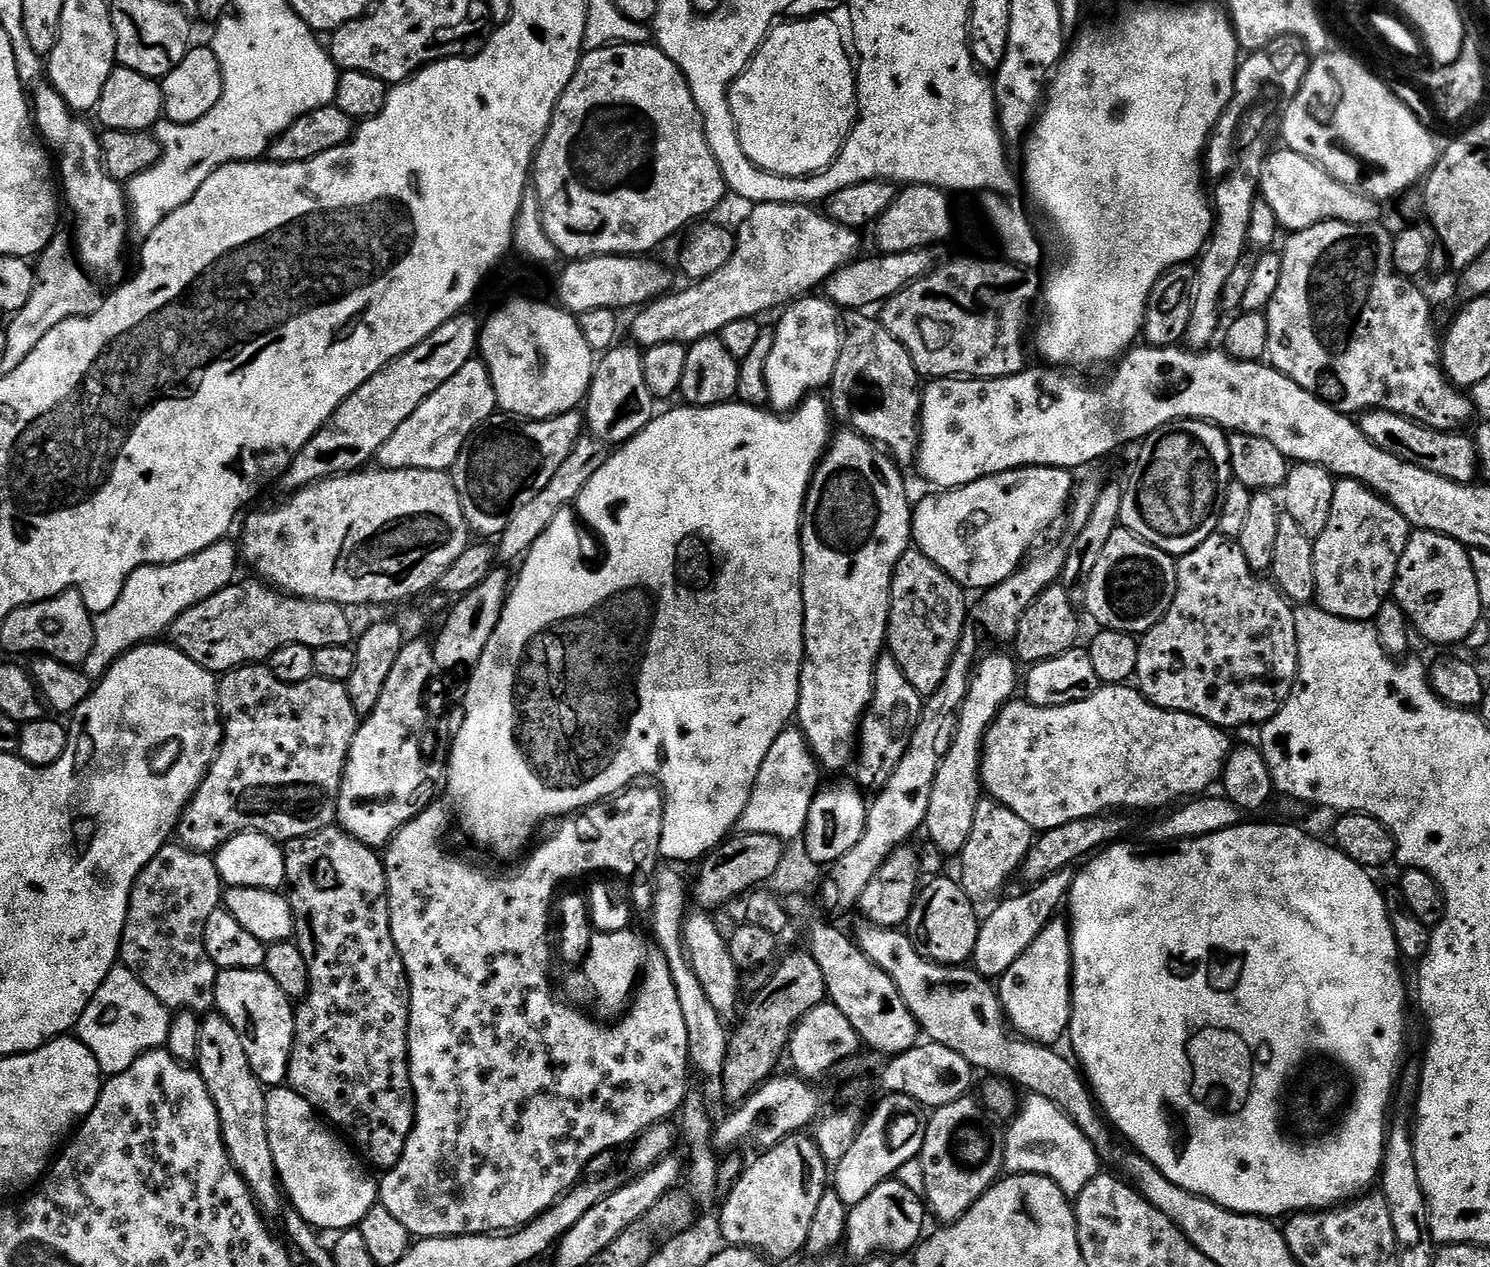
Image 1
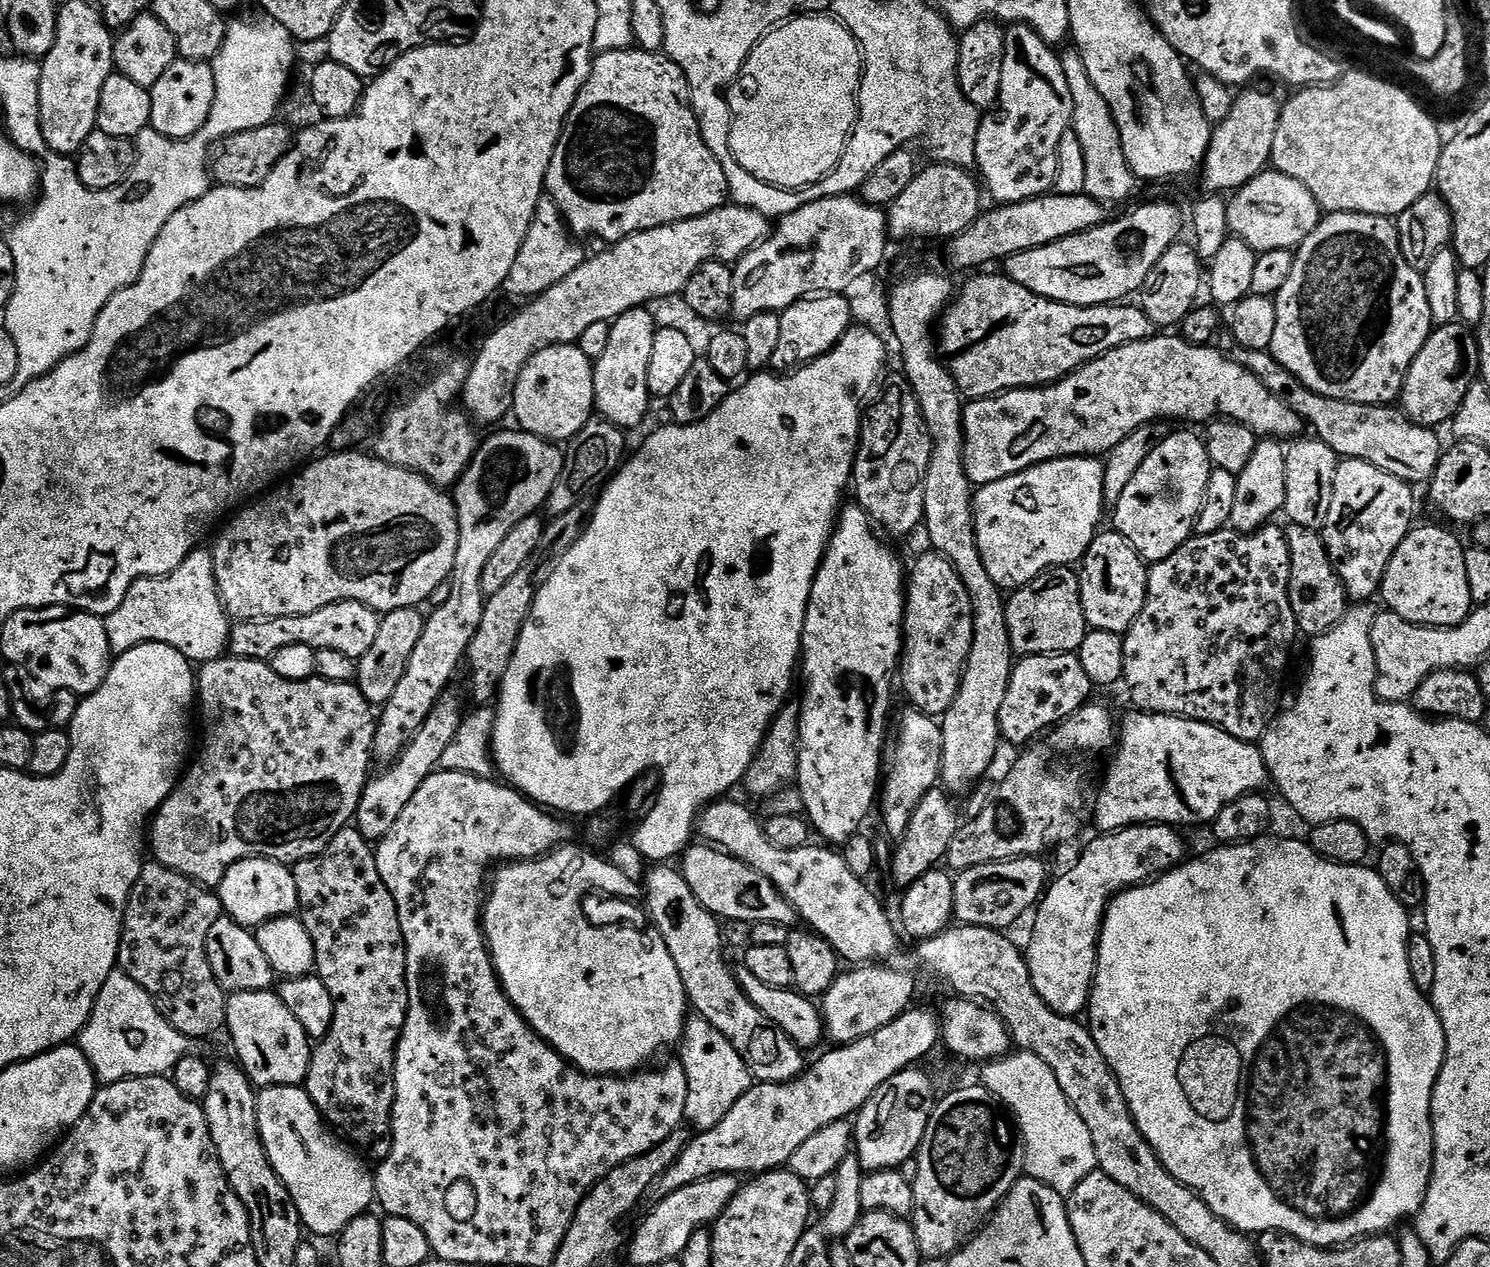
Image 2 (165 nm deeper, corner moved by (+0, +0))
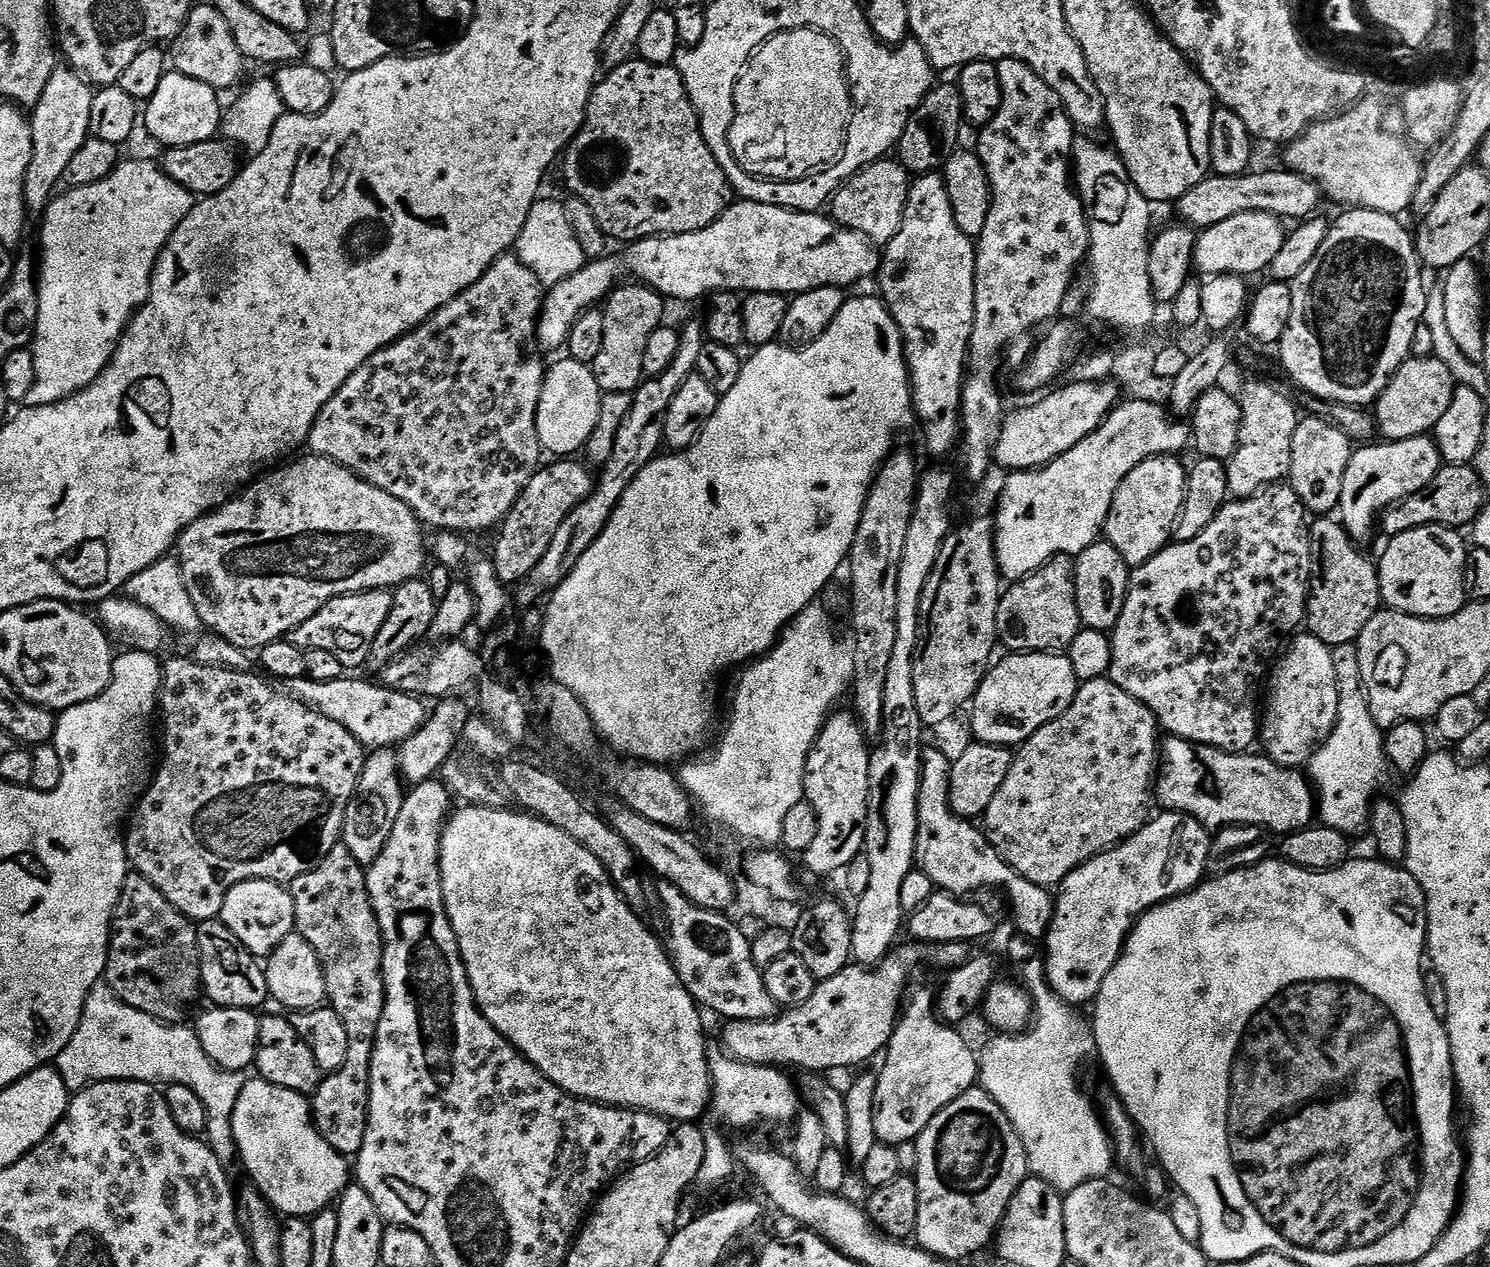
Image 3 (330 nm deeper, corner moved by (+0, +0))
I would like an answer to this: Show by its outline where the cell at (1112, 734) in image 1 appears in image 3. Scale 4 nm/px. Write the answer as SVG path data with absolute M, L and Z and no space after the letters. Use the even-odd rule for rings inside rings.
M1168 736L1162 744L1162 763L1154 785L1159 807L1192 816L1212 834L1237 824L1267 828L1272 834L1299 832L1309 827L1318 812L1309 777L1303 771L1277 764L1264 754L1252 755L1223 752Z

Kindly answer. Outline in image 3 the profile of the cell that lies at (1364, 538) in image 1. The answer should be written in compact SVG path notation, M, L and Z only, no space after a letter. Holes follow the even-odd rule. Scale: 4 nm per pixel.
M1431 435L1376 443L1365 443L1353 451L1346 466L1346 478L1342 478L1338 519L1357 542L1364 542L1372 528L1374 532L1387 508L1418 494L1442 466L1439 448Z

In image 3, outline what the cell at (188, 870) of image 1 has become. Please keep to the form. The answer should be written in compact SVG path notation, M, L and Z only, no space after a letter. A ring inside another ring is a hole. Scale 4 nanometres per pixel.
M129 871L126 882L122 886L122 894L118 898L118 906L112 915L112 933L108 939L108 961L106 962L106 970L104 971L103 983L110 986L110 990L114 990L114 994L118 994L118 998L122 998L122 1002L126 1002L130 1006L134 1006L134 1010L142 1010L146 1014L150 1014L155 1020L163 1020L165 1024L179 1025L188 1016L188 1011L196 1004L196 999L202 996L202 981L200 979L200 947L198 946L198 938L196 937L197 925L193 921L184 917L181 912L174 910L174 906L170 906L170 902L166 902L166 898L162 898L162 890L158 890L158 886L154 886L146 878L142 878L138 873Z

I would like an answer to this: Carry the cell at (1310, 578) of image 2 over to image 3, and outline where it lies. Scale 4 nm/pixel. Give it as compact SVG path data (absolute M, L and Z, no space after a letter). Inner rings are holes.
M1316 518L1308 529L1312 573L1308 583L1308 611L1306 628L1314 638L1335 650L1338 646L1355 644L1360 639L1366 622L1381 611L1380 573L1377 565L1360 552L1361 545L1336 518Z

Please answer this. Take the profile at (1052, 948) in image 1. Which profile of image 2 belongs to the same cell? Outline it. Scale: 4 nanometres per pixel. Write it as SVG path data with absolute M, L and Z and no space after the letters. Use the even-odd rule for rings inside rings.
M1135 824L1132 828L1097 835L1097 840L1083 845L1077 864L1059 873L1045 887L1034 912L1036 921L1032 924L1026 959L1034 990L1050 1010L1076 1018L1087 1009L1104 911L1124 889L1146 884L1184 863L1184 840L1176 832L1179 831L1171 824Z

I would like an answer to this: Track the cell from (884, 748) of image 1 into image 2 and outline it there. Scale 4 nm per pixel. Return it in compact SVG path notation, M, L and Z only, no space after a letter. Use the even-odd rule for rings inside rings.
M911 706L905 707L905 712L901 714L900 721L895 721L896 741L891 741L890 755L886 760L886 771L882 776L882 783L878 789L878 812L880 808L880 820L884 823L886 831L892 838L898 838L906 834L906 826L910 826L910 814L926 798L926 794L931 788L937 787L940 778L940 758L942 754L942 730L939 723L933 717L927 716L925 712L920 712Z

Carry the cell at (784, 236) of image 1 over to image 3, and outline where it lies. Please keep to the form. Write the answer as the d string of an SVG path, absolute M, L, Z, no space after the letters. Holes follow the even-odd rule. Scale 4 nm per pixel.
M885 158L875 160L846 181L830 201L831 219L843 228L852 228L861 232L873 245L883 246L898 234L898 226L902 226L902 214L908 197L910 173L900 165L899 159Z

